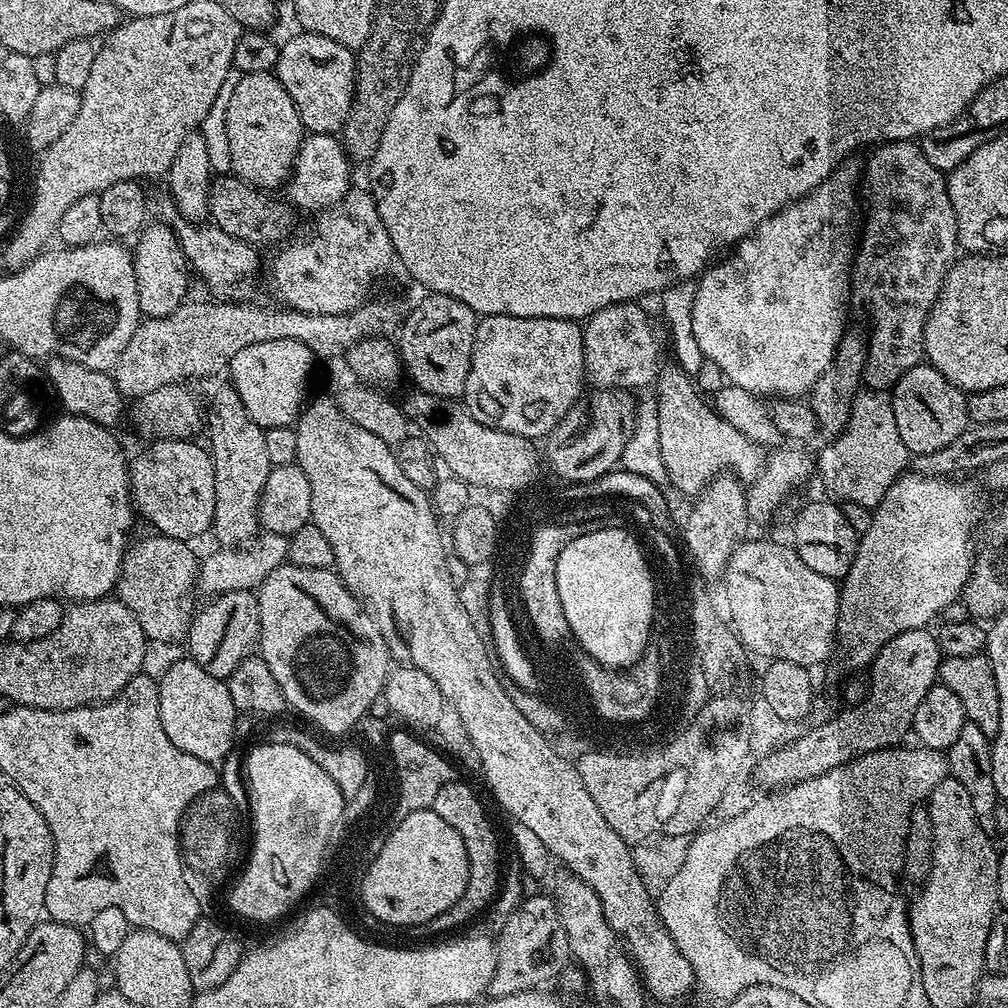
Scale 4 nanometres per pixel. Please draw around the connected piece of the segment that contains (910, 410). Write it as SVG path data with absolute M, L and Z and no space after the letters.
M927 362L906 370L904 377L892 385L890 399L898 431L909 453L919 454L944 448L970 426L968 396Z

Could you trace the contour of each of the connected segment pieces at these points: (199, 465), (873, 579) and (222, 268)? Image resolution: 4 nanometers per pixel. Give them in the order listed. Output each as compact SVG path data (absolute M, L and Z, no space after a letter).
M164 439L151 441L135 459L129 461L128 482L135 511L155 528L159 535L187 543L211 529L214 516L214 468L211 453L194 440Z
M901 474L885 492L879 505L872 513L872 524L859 537L856 545L856 557L850 566L847 576L839 585L840 590L840 617L836 622L836 636L838 637L838 648L844 651L844 656L848 659L848 664L852 670L864 670L876 659L876 655L900 632L905 632L911 628L922 628L931 625L931 620L935 616L939 617L945 608L957 603L961 599L964 587L968 581L968 576L972 572L972 562L974 559L974 540L972 544L972 531L981 523L980 515L984 512L984 504L980 501L980 492L972 484L963 484L963 479L949 478L947 476L925 476L923 474Z
M164 194L160 201L153 203L150 208L151 215L161 224L167 224L172 233L178 238L184 257L188 260L191 271L196 272L204 279L208 287L209 297L220 302L248 302L253 299L256 292L256 271L260 268L260 256L255 247L215 226L201 226L195 220L187 220L176 209L171 195Z

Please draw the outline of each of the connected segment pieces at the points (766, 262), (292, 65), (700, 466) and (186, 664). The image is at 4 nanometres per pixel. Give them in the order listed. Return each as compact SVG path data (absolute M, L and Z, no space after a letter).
M852 162L839 165L836 171L831 172L813 192L806 193L801 200L787 204L781 212L775 212L770 218L763 220L750 235L741 238L739 244L727 253L729 256L721 264L713 263L705 268L699 279L695 281L696 293L693 302L694 341L698 344L703 359L715 362L718 365L718 370L722 370L728 384L741 387L761 398L769 398L768 396L793 398L796 395L808 394L817 382L819 375L830 366L831 359L834 358L835 348L846 331L844 315L848 312L848 304L850 305L850 269L854 259L852 219L856 216L858 185L861 180L861 169L859 167L855 168Z
M303 30L297 33L297 36L290 37L285 44L279 45L280 56L276 60L274 75L282 82L286 94L290 94L294 106L300 111L300 121L309 133L339 133L352 109L352 95L356 85L356 58L353 49L342 46L322 34Z
M665 363L656 375L655 388L657 401L654 407L658 414L660 435L658 446L662 462L670 474L670 484L680 492L698 494L708 484L709 478L721 470L731 470L741 482L756 479L765 461L765 457L760 456L761 446L739 433L717 414L713 405L702 398L693 377L684 373L675 363Z
M183 659L174 661L158 680L162 730L166 730L166 738L170 738L178 750L215 765L234 748L237 710L225 681L206 674L192 659Z

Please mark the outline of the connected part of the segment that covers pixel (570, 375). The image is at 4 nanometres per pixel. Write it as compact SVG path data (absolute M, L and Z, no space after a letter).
M483 317L477 323L476 337L472 343L472 361L462 397L464 408L486 427L529 438L547 437L560 425L561 418L571 408L577 407L585 391L583 332L577 321L562 318Z

